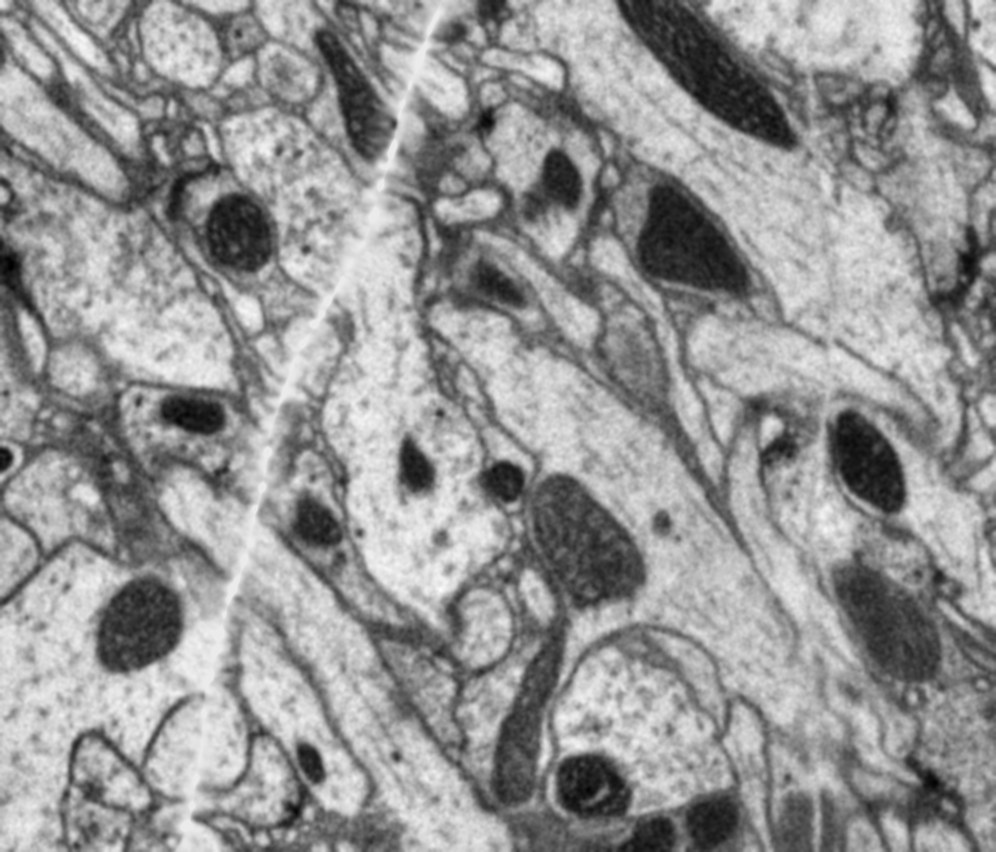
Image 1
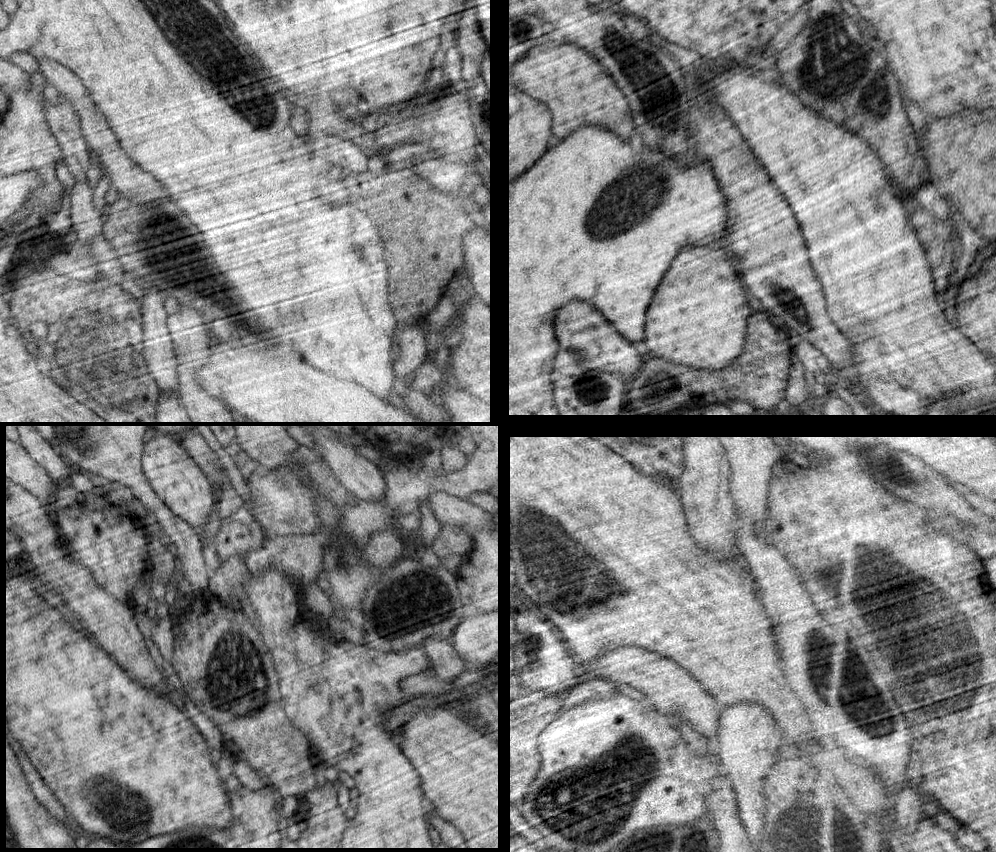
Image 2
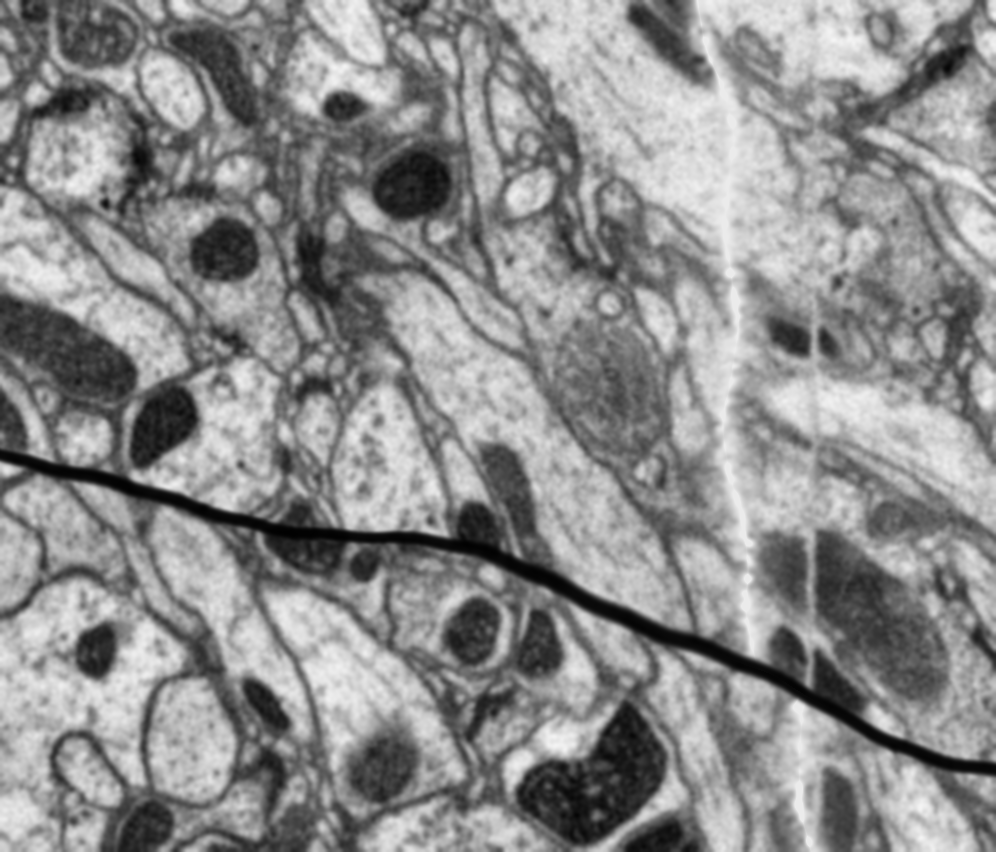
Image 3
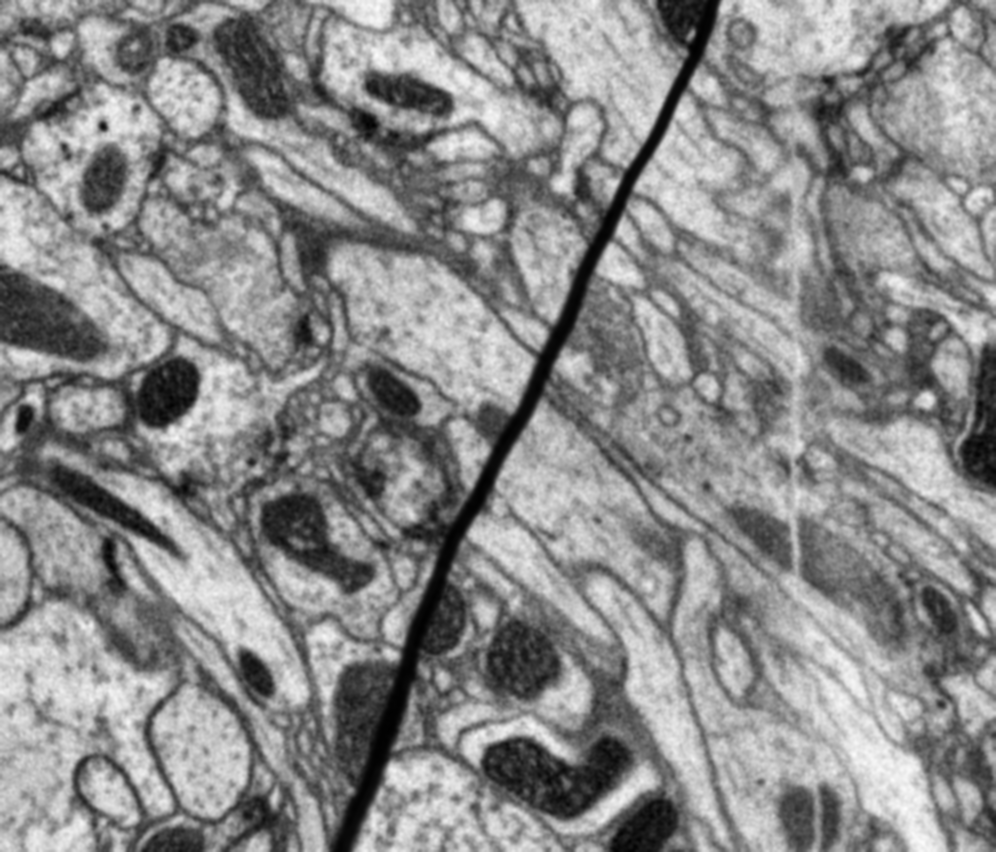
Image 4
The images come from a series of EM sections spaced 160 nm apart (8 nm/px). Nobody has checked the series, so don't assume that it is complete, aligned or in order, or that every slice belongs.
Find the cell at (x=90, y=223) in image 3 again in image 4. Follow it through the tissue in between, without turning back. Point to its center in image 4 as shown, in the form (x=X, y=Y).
(x=189, y=310)

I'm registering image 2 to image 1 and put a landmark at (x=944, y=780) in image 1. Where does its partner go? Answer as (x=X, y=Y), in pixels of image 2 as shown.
(x=963, y=821)

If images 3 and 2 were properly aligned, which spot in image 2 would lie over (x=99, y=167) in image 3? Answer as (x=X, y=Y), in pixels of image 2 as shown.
(x=116, y=568)

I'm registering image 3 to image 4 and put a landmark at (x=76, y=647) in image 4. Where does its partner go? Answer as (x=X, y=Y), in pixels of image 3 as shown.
(x=66, y=640)

